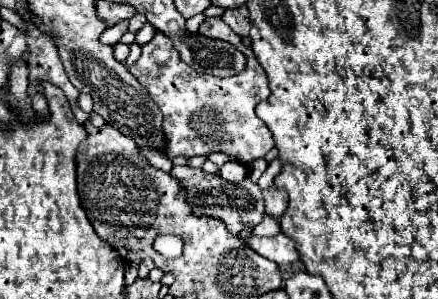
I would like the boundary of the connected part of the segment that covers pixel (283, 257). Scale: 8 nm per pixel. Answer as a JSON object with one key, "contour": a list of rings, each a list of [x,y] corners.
{"contour":[[[279,233],[275,237],[253,237],[249,235],[245,239],[245,243],[257,251],[259,255],[275,261],[279,267],[281,265],[291,265],[295,261],[299,261],[299,251],[295,241],[291,241],[287,235]]]}

